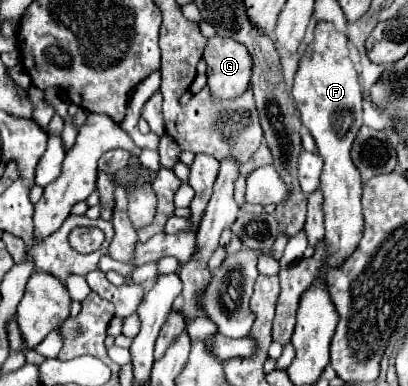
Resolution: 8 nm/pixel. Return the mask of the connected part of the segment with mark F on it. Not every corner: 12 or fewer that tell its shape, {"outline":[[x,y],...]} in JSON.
{"outline":[[318,21],[292,97],[324,159],[328,265],[356,249],[362,183],[350,147],[362,89],[348,39]]}

